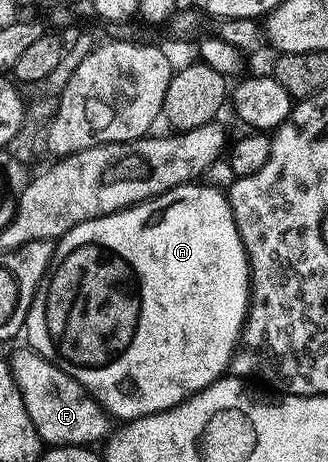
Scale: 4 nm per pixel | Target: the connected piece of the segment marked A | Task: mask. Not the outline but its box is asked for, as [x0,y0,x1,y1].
[23,181,249,420]

